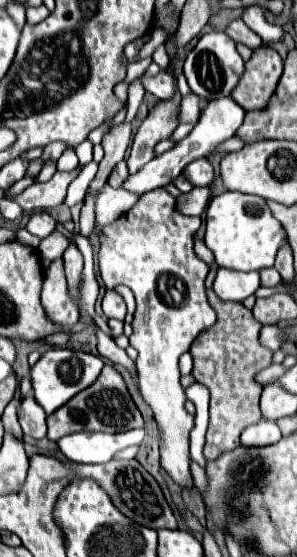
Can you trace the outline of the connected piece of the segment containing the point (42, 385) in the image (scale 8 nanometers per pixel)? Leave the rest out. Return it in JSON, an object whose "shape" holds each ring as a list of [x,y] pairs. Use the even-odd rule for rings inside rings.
{"shape":[[[50,349],[32,367],[34,397],[44,407],[44,411],[50,415],[58,407],[62,407],[66,401],[70,401],[76,393],[90,387],[98,379],[102,367],[104,363],[96,355],[82,353],[82,351],[70,351],[70,349]]]}

